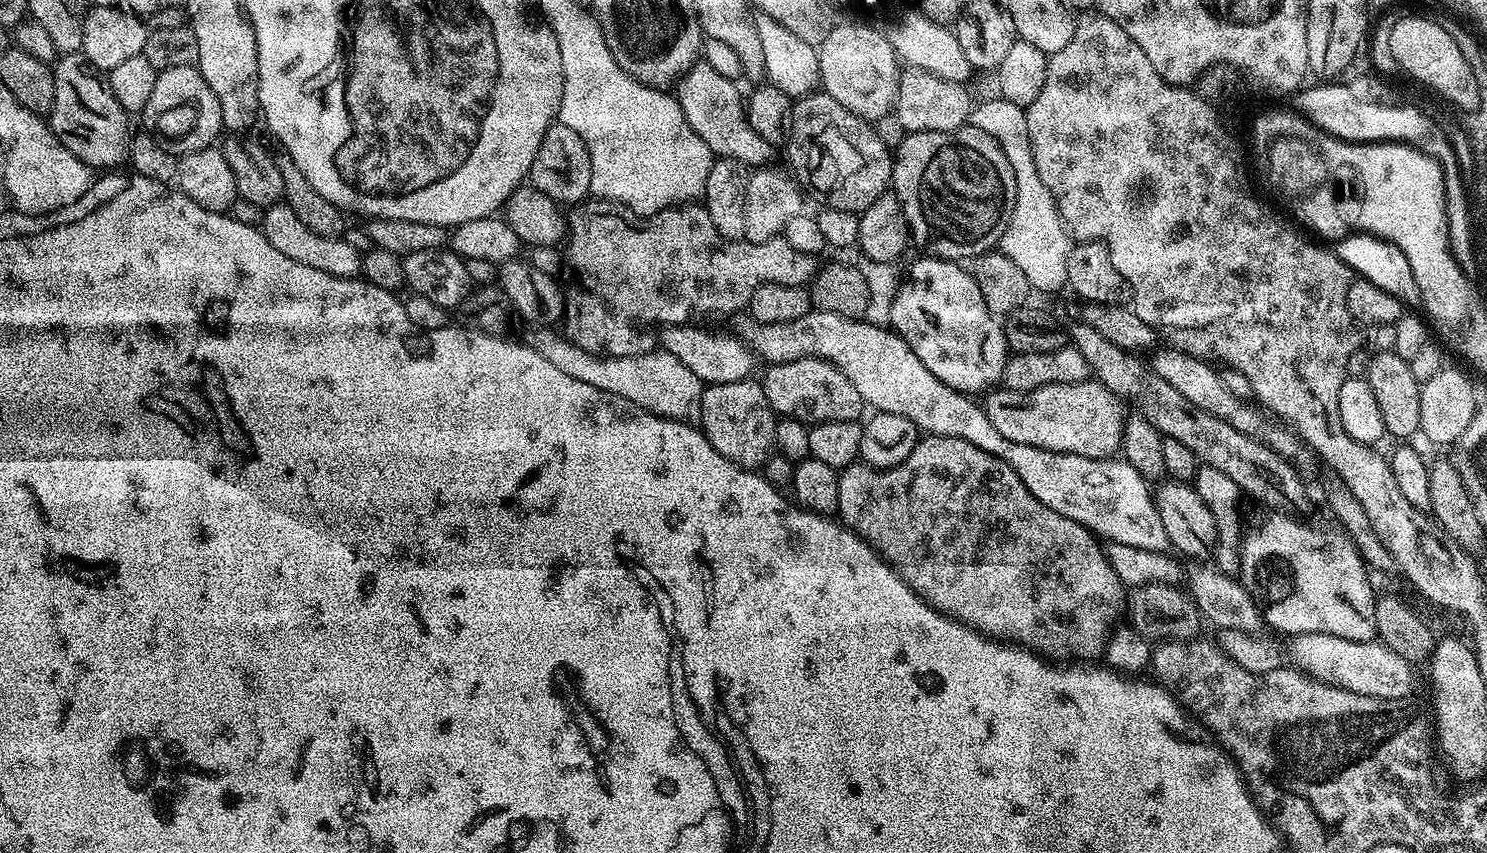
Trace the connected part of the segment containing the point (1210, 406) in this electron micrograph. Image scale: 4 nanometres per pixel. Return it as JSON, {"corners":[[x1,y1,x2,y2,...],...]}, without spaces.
{"corners":[[1179,350,1171,351,1155,360,1154,367,1159,376,1166,378,1166,382,1170,382,1170,386,1174,386,1174,390,1186,398,1186,402,1198,406,1198,410,1206,410,1206,414,1214,414,1214,418,1222,418,1222,422,1230,422,1230,426,1234,426,1234,430,1242,430,1242,434,1256,436,1259,433,1264,420,1260,417,1261,409,1255,403,1234,398,1234,394,1230,394,1229,388,1222,383,1219,371,1209,361,1188,356]]}

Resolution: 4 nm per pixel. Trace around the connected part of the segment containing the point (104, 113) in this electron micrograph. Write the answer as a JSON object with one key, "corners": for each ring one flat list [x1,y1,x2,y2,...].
{"corners":[[80,52,61,55,54,65,54,106,50,113,52,133,93,170,116,170,128,159,129,113,114,98,107,79]]}

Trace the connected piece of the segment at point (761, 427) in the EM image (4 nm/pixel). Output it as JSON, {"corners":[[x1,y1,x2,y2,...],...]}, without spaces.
{"corners":[[749,378,707,385,702,394,702,414,698,427,710,446,722,454,722,458,734,462,739,468,756,470,773,455,777,419,764,393,763,383,759,379]]}

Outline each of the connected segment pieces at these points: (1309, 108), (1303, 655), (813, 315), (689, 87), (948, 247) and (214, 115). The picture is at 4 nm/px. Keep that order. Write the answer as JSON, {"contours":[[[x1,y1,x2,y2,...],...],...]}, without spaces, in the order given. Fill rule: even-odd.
{"contours":[[[1316,82,1320,84,1316,84,1311,88,1311,86,1305,87,1303,90,1297,91,1295,95,1291,97,1292,104,1297,113,1303,114,1315,127,1319,128,1321,133,1327,134,1329,136,1336,137,1337,140,1347,140,1349,142,1395,142,1397,144,1407,144,1409,146,1415,146,1420,149,1421,152,1428,153,1429,156,1433,156,1433,158,1439,162,1440,169,1442,170,1442,174,1444,175,1444,215,1446,217,1446,227,1448,229,1448,242,1452,245,1452,252,1456,256,1456,260,1460,263,1461,268,1468,270,1471,266,1470,255,1469,255,1469,244,1468,244,1468,226,1467,220,1464,219,1465,210,1464,210,1464,198,1461,196,1461,187,1459,184,1461,181,1461,174,1456,173,1456,167,1458,166,1459,159,1453,159,1454,152,1450,148,1450,142,1448,140,1449,133,1445,132,1443,127,1439,123,1435,124,1434,121,1431,120,1430,117,1427,116,1424,112,1419,112,1416,108,1403,108,1400,104,1379,104,1379,99,1369,99,1366,95,1361,94,1360,92,1356,93,1354,89,1347,88,1344,84,1336,84,1340,82]],[[1302,634,1290,640,1294,652,1295,667,1316,680,1350,690,1354,694,1366,694,1370,698,1406,700,1416,688,1414,664,1381,644,1376,638,1354,642,1334,634]],[[815,310,802,314,802,318,794,318,794,322,774,322,773,324,756,324,753,327,752,340,750,339,750,347,753,353,756,353,762,360,763,358,768,364,781,364,782,362,794,362,803,356,817,356,823,360,828,360,834,366,838,366,842,370,842,374,846,374,846,378,850,378,850,382,854,382,854,390,858,390,858,394,862,394,865,405,869,409,885,412,886,414,899,414,901,418,910,418,910,422,914,422,914,426,920,429,921,433,929,436,945,436,946,438,962,438,962,442,970,442,970,446,978,446,978,450,986,450,986,454,994,454,1002,462,1006,462,1010,466,1010,470,1014,470,1014,474,1018,474,1018,478,1022,478,1022,486,1026,486,1026,490,1030,490,1030,494,1034,494,1034,498,1038,498,1038,502,1042,502,1042,506,1050,506,1050,510,1058,510,1058,514,1062,514,1062,518,1070,518,1074,522,1078,522,1082,526,1086,526,1092,531,1092,535,1104,542,1122,542,1122,546,1138,546,1138,550,1148,550,1150,552,1167,553,1170,545,1166,538,1166,529,1162,526,1162,518,1158,518,1158,510,1156,509,1156,501,1154,499,1153,489,1150,487,1149,481,1145,477,1138,474,1138,470,1134,470,1134,466,1130,466,1128,461,1123,458,1105,458,1095,460,1094,458,1086,458,1078,454,1070,454,1069,452,1051,452,1045,448,1038,446,1026,446,1022,442,1010,442,1008,438,1002,438,1002,434,998,434,998,430,994,430,994,424,990,422,990,418,984,413,983,407,979,403,976,404,971,395,966,392,959,392,950,386,946,386,938,378,934,378,934,374,930,374,930,370,926,370,926,366,922,366,922,358,918,358,918,354,914,354,914,350,910,350,910,346,906,346,906,342,893,332,891,327,872,324,865,318,857,318,854,316,843,316,842,314,830,314,829,312,817,312]],[[697,62,675,81,674,95,686,114,686,122,710,146,713,157,734,158,746,166,764,166,774,152,773,145,765,142,748,121,745,101,740,100,737,81,722,78,708,64],[676,88,676,89,675,89]],[[971,126,953,132,910,132,894,150,890,188,900,200,911,243,916,243,921,253,940,260,968,262,999,245,1007,228,1004,220,1010,222,1014,208,1014,182,1015,172,995,138]],[[174,66,174,70,157,72,154,90,150,94,150,102,146,102,142,113,143,127,166,150,176,157,190,154,194,150,213,147,221,139,224,123,222,122,222,106,218,106,218,98,214,98,214,90,202,78,199,67]]]}

